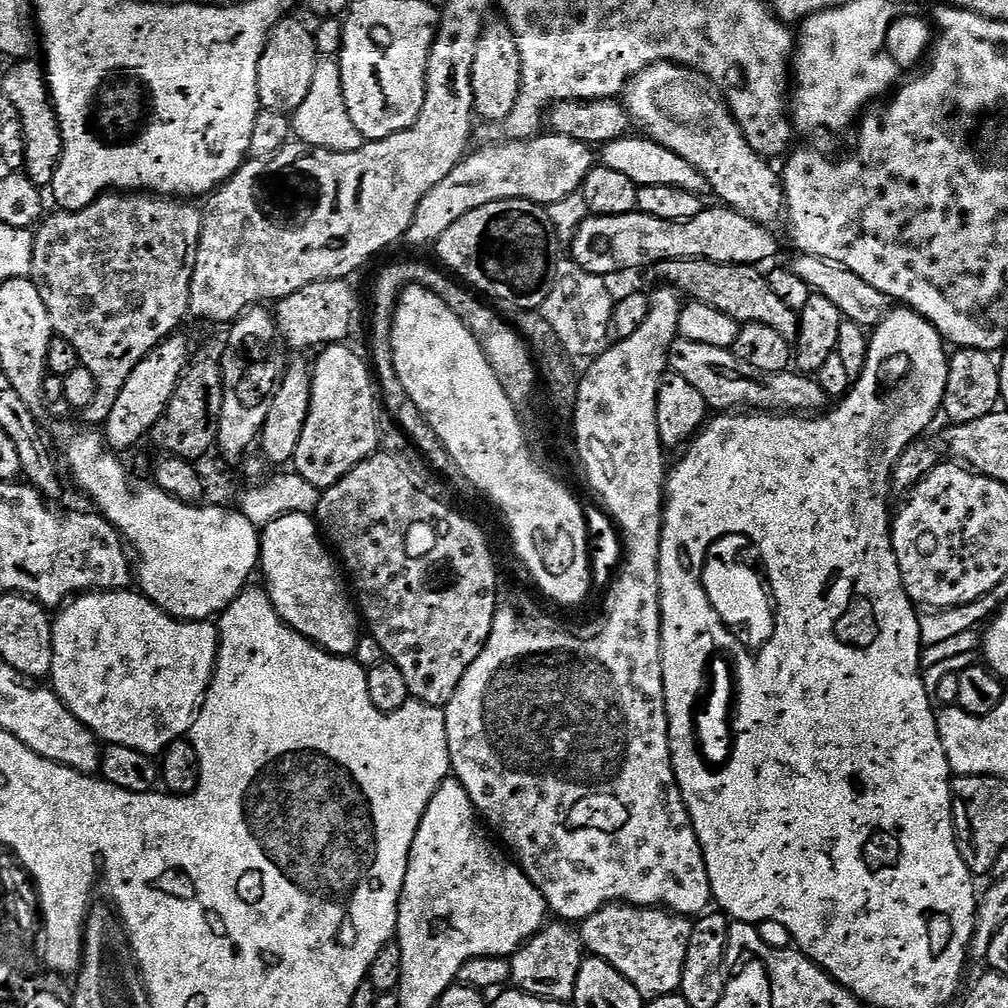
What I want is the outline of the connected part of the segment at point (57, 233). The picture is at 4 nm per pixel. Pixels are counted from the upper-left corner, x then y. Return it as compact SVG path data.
M105 194L99 196L90 206L86 206L77 212L57 211L55 213L57 216L49 215L35 229L31 279L46 302L52 331L64 336L66 342L70 342L70 346L74 346L74 350L78 350L78 358L82 367L90 370L90 374L94 374L96 394L94 402L88 408L83 409L82 416L84 416L85 422L83 421L83 423L85 425L103 426L107 424L110 410L114 410L114 402L118 402L118 394L122 394L122 386L126 386L126 378L130 378L134 366L138 366L138 362L142 362L142 358L146 358L146 354L154 351L160 341L173 335L179 329L176 327L183 322L184 316L189 315L190 288L194 278L198 250L200 249L200 235L204 229L204 212L201 209L196 209L192 204L195 203L184 198L169 198L155 194Z

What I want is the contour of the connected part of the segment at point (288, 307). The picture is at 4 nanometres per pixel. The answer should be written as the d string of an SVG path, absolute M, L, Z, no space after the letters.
M347 279L310 282L302 286L302 290L275 301L276 324L280 327L283 343L289 349L319 349L349 339L347 336L351 334L352 323L356 320L356 292L348 283Z

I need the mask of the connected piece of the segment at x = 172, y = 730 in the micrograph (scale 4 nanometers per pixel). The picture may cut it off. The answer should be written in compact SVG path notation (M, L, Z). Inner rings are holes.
M97 590L80 594L60 614L60 617L58 615L55 617L52 625L54 658L52 659L50 684L60 695L61 702L74 714L74 718L78 718L78 722L85 724L92 731L93 736L99 738L105 745L121 744L156 758L163 754L175 740L185 739L191 733L196 715L203 708L204 700L208 696L208 688L216 675L216 657L220 655L220 629L215 623L207 620L177 620L176 617L163 612L147 596L137 594L132 590Z

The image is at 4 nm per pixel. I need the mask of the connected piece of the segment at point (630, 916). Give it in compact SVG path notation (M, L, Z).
M617 902L590 914L578 931L585 949L614 966L645 998L670 996L679 989L693 921L667 908L640 908Z

